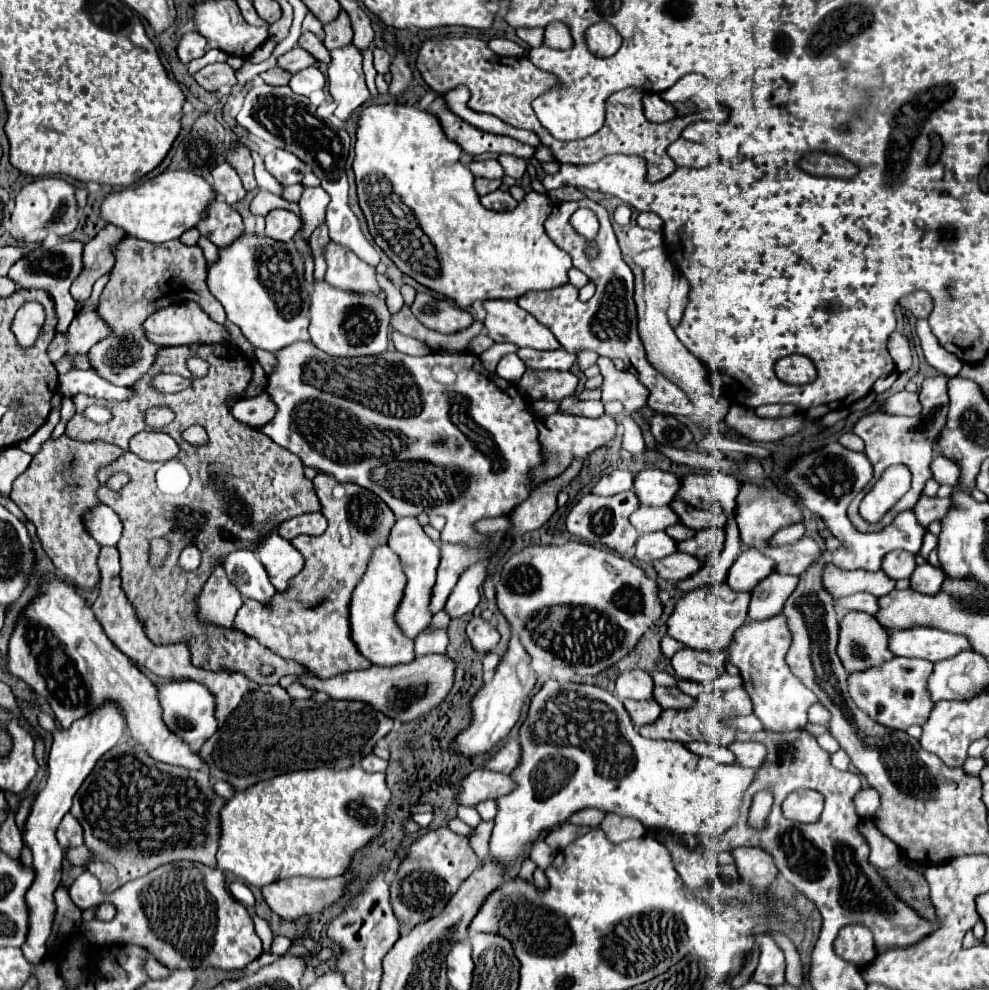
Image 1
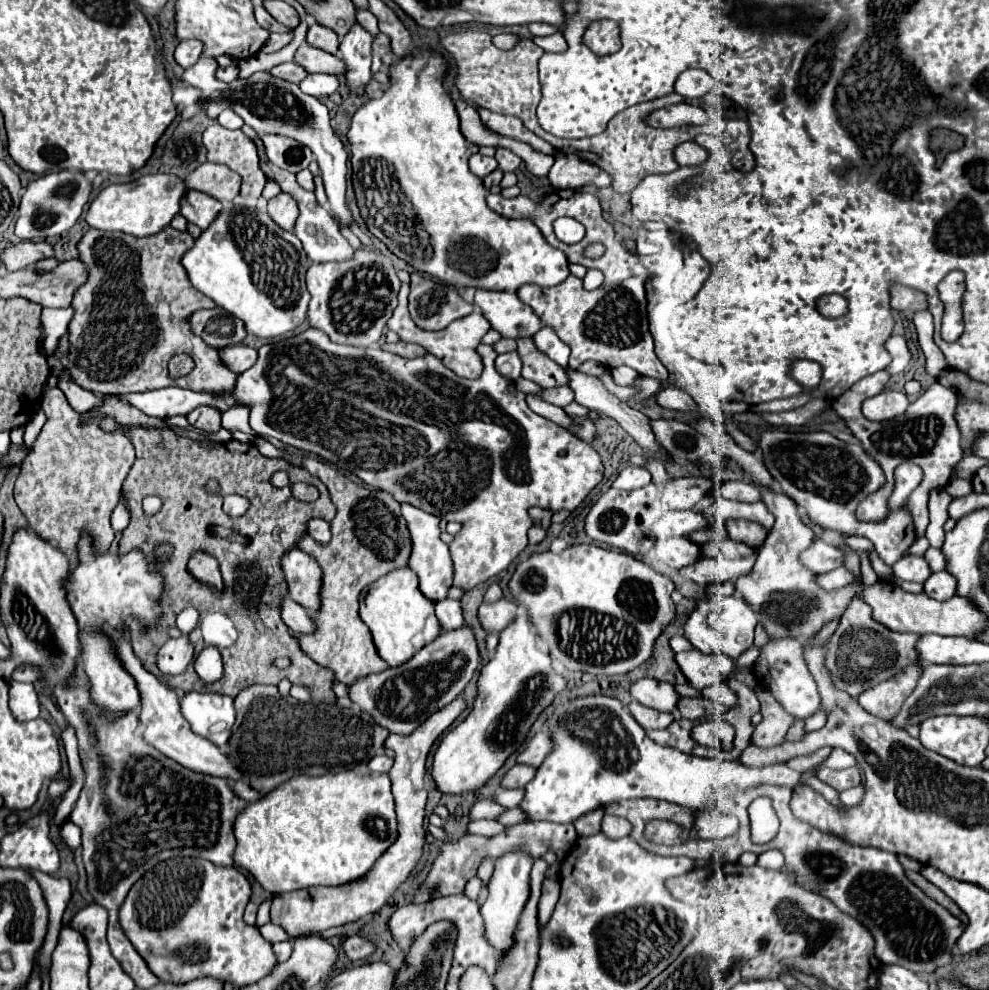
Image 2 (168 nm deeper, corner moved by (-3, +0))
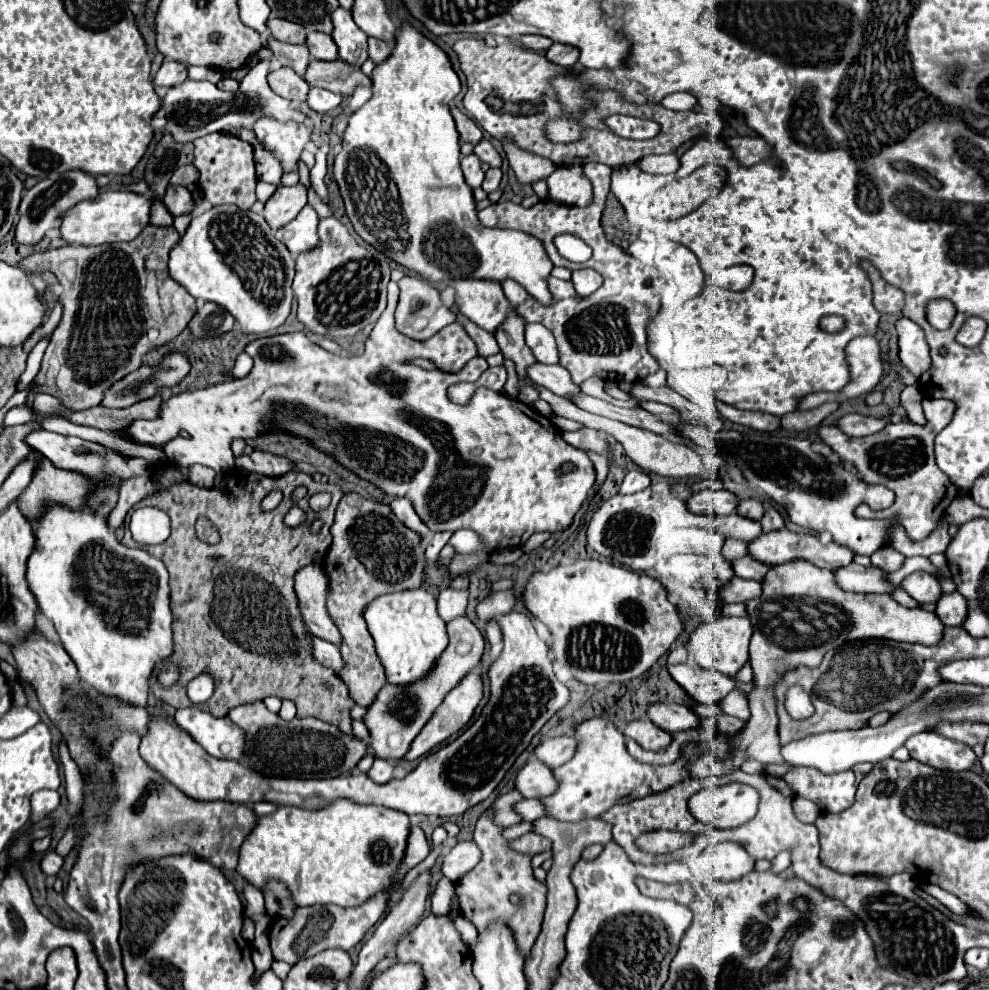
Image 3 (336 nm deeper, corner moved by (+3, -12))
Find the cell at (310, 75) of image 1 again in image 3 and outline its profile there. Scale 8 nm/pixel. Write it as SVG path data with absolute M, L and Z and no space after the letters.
M311 88L309 90L309 96L307 96L307 104L309 108L313 108L315 112L319 114L325 114L333 108L337 108L341 104L341 98L339 94L335 92L329 92L329 90L321 90L321 88Z

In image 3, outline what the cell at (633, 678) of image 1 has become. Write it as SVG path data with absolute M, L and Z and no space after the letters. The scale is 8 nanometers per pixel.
M655 702L647 706L647 716L653 724L663 728L665 732L679 732L699 726L699 718L691 712L691 708L671 702Z

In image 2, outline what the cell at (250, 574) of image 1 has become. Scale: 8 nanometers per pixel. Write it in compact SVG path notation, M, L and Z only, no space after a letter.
M285 598L281 602L281 618L293 634L311 634L311 632L315 632L315 620L307 614L307 610L303 606L293 602L291 598Z

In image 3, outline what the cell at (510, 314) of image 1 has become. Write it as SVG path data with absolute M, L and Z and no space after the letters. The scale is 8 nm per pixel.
M455 280L451 284L457 292L457 310L491 334L495 334L513 312L499 284L487 280Z

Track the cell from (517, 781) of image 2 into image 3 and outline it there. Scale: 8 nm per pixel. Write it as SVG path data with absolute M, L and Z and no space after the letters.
M529 760L515 778L515 788L523 794L523 798L543 798L555 792L557 784L551 776L551 770L539 760Z

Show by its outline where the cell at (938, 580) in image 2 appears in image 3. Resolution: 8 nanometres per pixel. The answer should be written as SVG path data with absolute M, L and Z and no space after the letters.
M959 592L941 594L941 598L935 604L935 614L945 626L961 626L967 614L967 600L959 596Z

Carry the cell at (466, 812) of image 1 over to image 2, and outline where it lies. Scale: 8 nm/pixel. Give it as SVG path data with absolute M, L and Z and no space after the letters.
M493 798L477 800L475 806L471 808L471 820L479 820L479 818L497 818L497 816L501 816L501 812L505 812L505 808L501 808L501 804L497 804Z

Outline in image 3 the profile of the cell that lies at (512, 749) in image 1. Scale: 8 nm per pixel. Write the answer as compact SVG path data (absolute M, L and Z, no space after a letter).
M557 736L557 738L549 738L541 746L537 746L533 756L537 760L541 760L547 768L553 770L553 768L565 764L573 756L573 752L575 752L575 738Z

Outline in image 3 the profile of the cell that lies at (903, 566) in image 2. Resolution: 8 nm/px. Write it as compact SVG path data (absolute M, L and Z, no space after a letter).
M913 572L913 574L909 574L901 582L901 588L911 598L915 598L917 602L935 602L941 596L939 582L931 574L927 574L927 572Z

